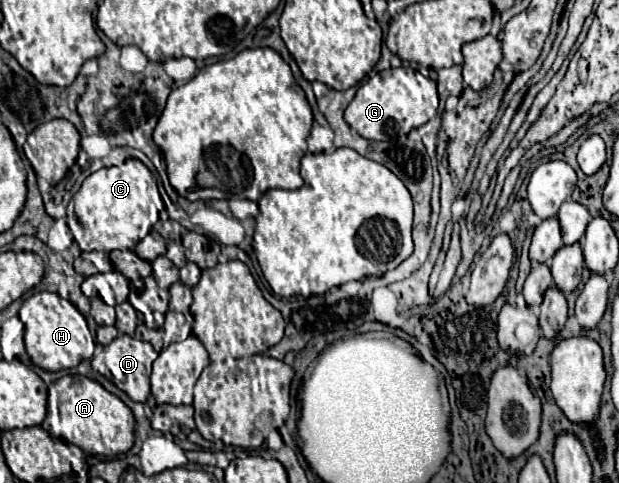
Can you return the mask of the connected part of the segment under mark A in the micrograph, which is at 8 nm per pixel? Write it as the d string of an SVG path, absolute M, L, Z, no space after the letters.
M63 375L48 389L47 416L43 429L57 439L77 445L89 455L116 457L133 447L135 419L131 409L97 381L83 375Z

